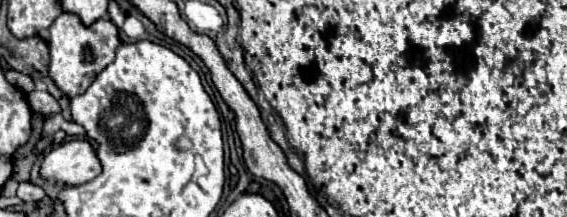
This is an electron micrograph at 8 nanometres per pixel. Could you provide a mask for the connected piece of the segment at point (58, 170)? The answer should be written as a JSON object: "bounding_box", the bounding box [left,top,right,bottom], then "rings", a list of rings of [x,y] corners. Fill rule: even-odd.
{"bounding_box":[40,140,102,184],"rings":[[[70,140],[50,150],[44,160],[40,174],[54,178],[64,184],[86,184],[102,172],[98,156],[88,140]]]}

